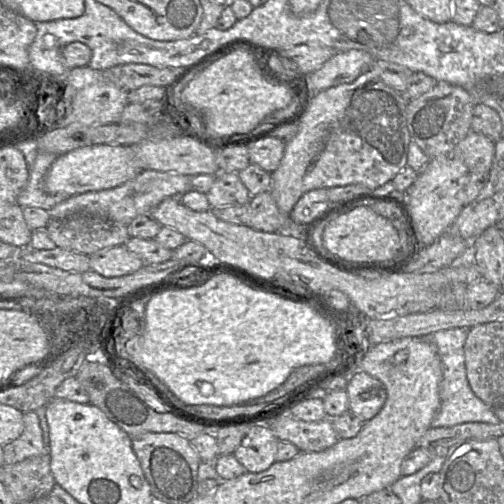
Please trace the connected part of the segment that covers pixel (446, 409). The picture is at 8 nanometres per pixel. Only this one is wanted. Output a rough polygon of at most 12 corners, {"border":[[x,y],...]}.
{"border":[[471,327],[420,336],[442,365],[440,409],[432,428],[498,425],[472,391],[465,342]]}

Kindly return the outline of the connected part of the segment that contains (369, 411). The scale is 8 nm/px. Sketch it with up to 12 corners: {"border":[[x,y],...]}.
{"border":[[364,371],[346,391],[349,411],[374,418],[387,398],[384,384]]}

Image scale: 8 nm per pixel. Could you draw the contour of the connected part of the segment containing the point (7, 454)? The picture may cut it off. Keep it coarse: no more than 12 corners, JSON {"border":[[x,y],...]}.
{"border":[[36,412],[22,434],[3,446],[5,465],[48,453]]}

